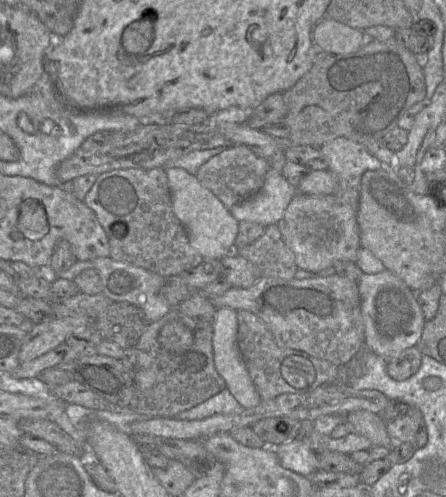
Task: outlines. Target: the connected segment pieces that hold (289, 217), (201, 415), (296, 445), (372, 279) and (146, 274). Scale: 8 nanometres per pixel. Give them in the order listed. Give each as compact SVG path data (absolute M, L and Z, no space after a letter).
M344 137L335 138L322 145L320 148L322 159L337 178L338 188L329 195L311 196L297 193L287 206L283 217L278 222L286 246L293 252L298 268L319 273L338 261L356 262L361 248L360 231L357 222L359 208L360 189L362 176L366 171L378 170L383 167L379 159L369 153L363 144L354 142Z
M225 388L203 403L168 419L201 420L215 414L240 414L243 410L244 408L233 397L229 389Z
M300 438L274 448L282 467L307 477L318 470L317 454Z
M389 270L363 274L358 280L361 311L365 324L365 347L387 362L410 347L417 346L425 326L418 294Z
M99 257L92 262L93 269L97 271L102 281L102 294L112 302L125 301L138 306L144 311L148 323L157 321L172 309L167 300L161 297L160 290L165 277L127 262L113 260L110 257Z

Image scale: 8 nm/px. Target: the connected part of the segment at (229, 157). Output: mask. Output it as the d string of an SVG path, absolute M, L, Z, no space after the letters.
M232 145L207 160L196 173L196 178L230 210L234 205L257 193L271 168L267 159L257 156L245 145Z

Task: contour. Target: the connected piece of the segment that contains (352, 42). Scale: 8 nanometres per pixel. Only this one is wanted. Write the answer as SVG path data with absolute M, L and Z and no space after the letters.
M324 16L313 28L312 40L327 53L350 54L358 51L366 42L362 30L352 28Z

